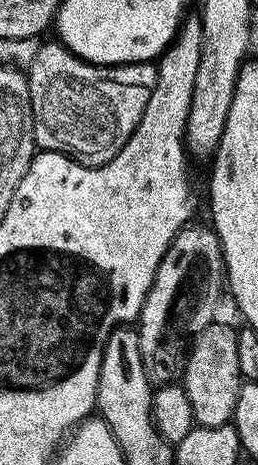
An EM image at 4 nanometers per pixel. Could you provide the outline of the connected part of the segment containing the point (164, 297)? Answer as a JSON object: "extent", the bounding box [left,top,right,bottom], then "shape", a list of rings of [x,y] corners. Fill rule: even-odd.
{"extent":[136,225,224,384],"shape":[[[194,225],[183,226],[181,232],[172,240],[170,247],[166,249],[136,323],[140,352],[144,360],[144,372],[154,384],[173,383],[186,373],[186,362],[190,358],[192,340],[198,337],[207,324],[215,321],[214,309],[218,306],[218,297],[224,294],[224,263],[218,233],[209,225]]]}

